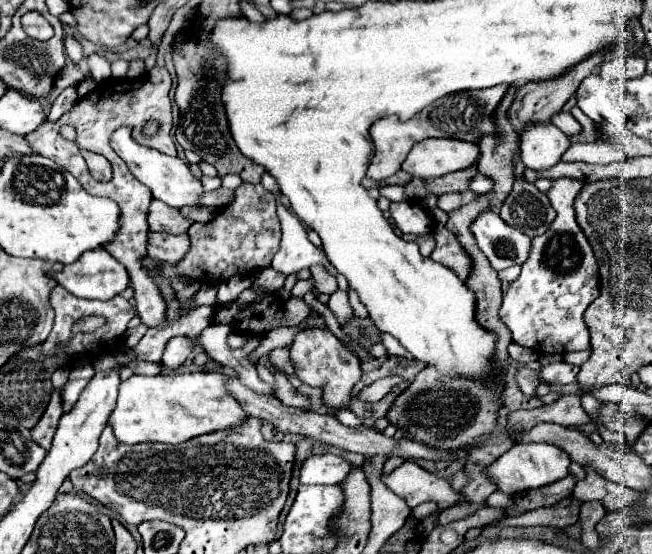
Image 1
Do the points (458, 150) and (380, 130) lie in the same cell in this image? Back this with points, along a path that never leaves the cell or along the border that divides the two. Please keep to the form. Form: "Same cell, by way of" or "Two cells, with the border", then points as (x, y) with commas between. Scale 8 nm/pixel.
Two cells, with the border (402, 170), (402, 164), (405, 162), (407, 155), (419, 141), (430, 138), (451, 137)

